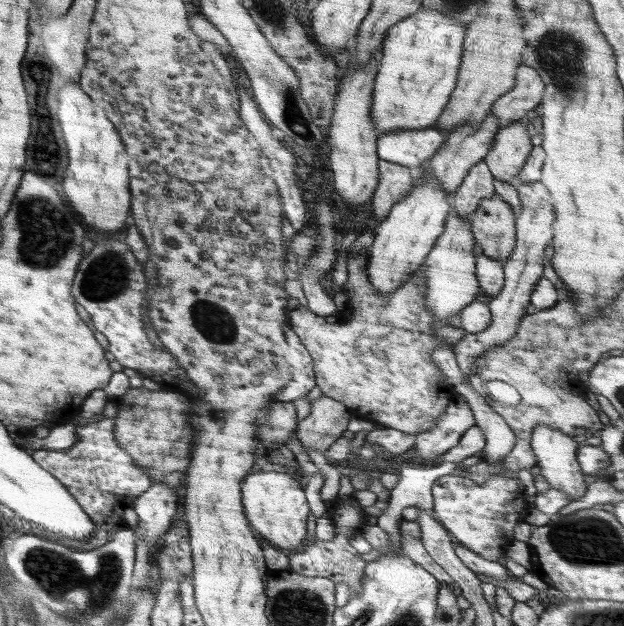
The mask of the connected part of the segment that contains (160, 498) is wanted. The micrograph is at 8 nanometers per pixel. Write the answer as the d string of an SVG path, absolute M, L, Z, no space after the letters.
M152 484L152 486L135 499L133 508L139 516L135 536L141 534L149 542L153 539L159 544L159 535L171 527L175 514L177 514L177 502L179 496L176 488L170 488L167 484Z

